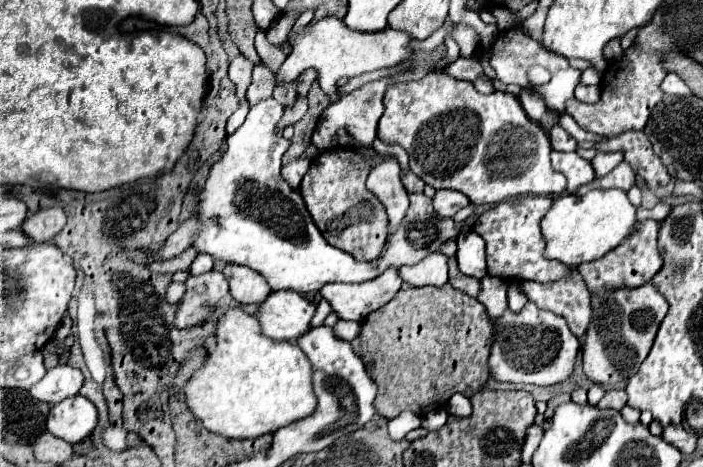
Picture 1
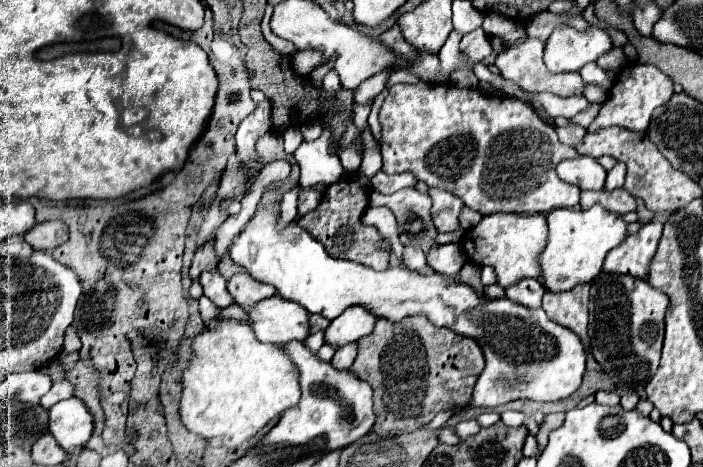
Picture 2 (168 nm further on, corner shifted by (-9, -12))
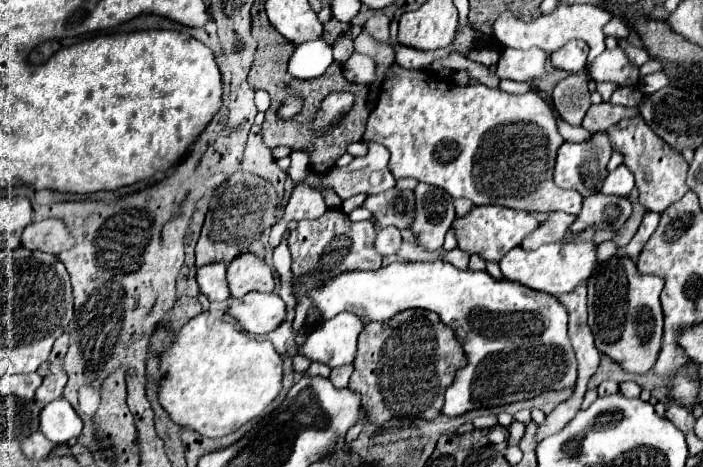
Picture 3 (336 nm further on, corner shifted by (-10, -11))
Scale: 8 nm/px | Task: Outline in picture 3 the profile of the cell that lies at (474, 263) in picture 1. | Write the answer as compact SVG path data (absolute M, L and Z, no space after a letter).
M588 227L580 233L564 235L562 239L552 241L536 251L522 251L522 247L516 247L500 261L500 271L502 271L504 279L522 283L536 291L544 291L550 295L570 293L570 291L574 291L576 285L586 283L590 273L598 267L596 243L594 243L596 233L598 233L598 227Z

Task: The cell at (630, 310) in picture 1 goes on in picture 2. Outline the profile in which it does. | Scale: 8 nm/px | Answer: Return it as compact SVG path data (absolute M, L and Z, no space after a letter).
M601 272L591 282L589 338L595 360L615 380L619 392L641 392L659 368L667 296L641 278Z

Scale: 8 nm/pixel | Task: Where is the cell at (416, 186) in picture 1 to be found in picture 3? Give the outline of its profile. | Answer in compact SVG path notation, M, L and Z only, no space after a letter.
M368 143L368 153L358 157L348 167L336 167L322 177L324 185L330 185L340 199L348 199L356 193L382 193L394 187L394 177L388 171L386 149L378 143Z

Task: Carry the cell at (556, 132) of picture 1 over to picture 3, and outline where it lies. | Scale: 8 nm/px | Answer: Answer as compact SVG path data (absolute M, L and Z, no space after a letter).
M570 75L562 79L554 87L552 105L560 119L570 125L580 125L590 107L588 75Z

